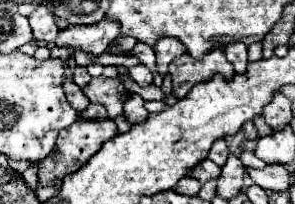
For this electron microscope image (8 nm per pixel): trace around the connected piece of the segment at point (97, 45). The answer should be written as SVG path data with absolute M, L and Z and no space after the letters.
M104 17L94 25L70 25L58 35L58 41L54 43L58 47L72 47L98 55L106 51L108 43L116 37L120 37L120 21Z

